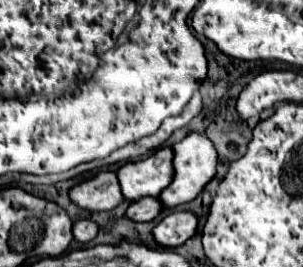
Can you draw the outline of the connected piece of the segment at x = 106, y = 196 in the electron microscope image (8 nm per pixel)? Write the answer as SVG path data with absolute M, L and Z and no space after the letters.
M101 171L95 177L69 189L69 199L85 211L111 211L121 201L117 175L113 171Z

